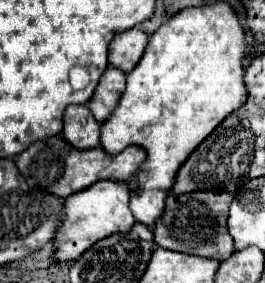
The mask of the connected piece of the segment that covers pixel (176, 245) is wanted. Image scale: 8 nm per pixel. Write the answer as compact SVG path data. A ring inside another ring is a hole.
M197 191L179 197L169 195L165 211L155 223L155 243L171 251L225 261L235 251L233 239L227 231L227 213L231 201L233 197L225 191Z

